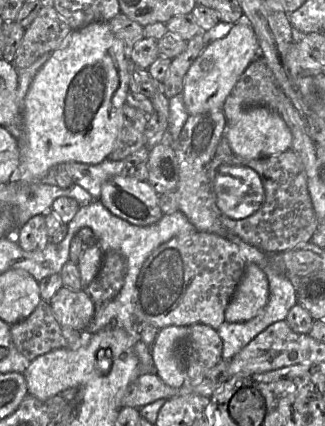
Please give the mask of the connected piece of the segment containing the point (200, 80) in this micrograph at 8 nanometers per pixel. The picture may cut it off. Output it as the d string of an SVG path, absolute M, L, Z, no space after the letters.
M241 20L231 25L228 34L207 43L187 71L183 99L188 115L223 110L224 102L249 64L259 56L259 43L252 26Z

